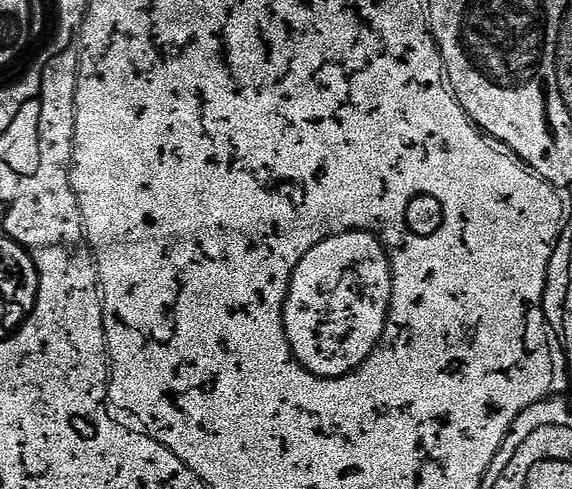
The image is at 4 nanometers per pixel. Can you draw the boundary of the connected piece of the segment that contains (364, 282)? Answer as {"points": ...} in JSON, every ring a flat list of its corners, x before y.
{"points":[[349,230,307,251,292,273,284,305,284,331,300,366,316,377,337,378,362,365,385,330,393,279,389,254,373,233]]}

